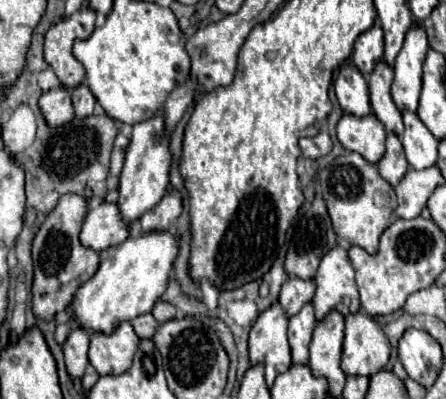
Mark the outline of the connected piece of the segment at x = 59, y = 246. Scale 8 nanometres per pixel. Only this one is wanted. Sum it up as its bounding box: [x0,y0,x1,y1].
[32,195,100,321]

